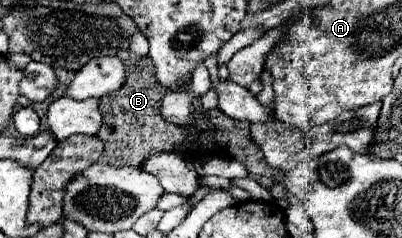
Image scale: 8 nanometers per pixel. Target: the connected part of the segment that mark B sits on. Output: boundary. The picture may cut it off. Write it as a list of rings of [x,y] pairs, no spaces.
[[[130,54],[124,62],[126,66],[126,82],[116,92],[106,94],[100,98],[100,112],[102,112],[102,126],[98,130],[98,138],[104,142],[104,152],[100,156],[100,162],[108,162],[110,166],[142,166],[142,162],[160,152],[178,152],[186,150],[188,156],[194,152],[194,156],[208,156],[210,146],[218,146],[218,142],[226,142],[226,154],[238,162],[242,162],[250,174],[260,176],[272,176],[274,168],[270,168],[262,156],[260,146],[250,136],[250,124],[244,120],[234,120],[222,114],[218,108],[214,110],[202,110],[200,100],[194,100],[194,112],[192,120],[186,126],[176,126],[164,120],[160,114],[162,98],[170,92],[184,92],[190,88],[190,80],[182,82],[182,86],[170,90],[162,88],[162,84],[156,80],[154,64],[148,60],[148,56]]]

